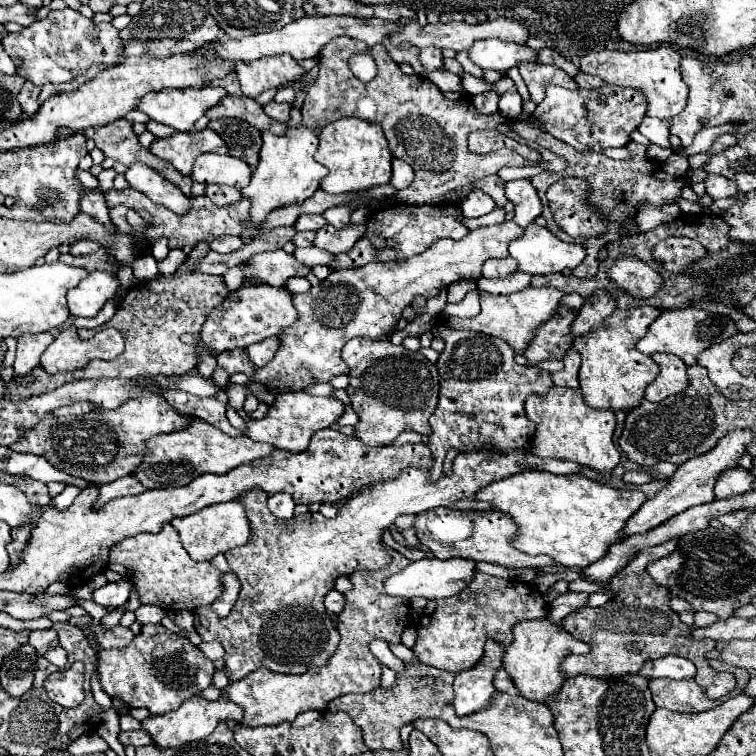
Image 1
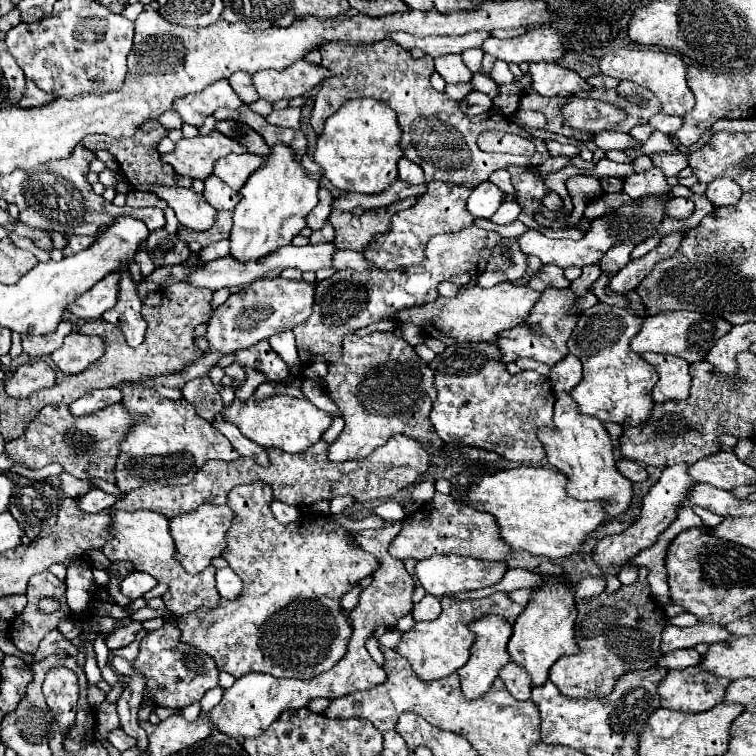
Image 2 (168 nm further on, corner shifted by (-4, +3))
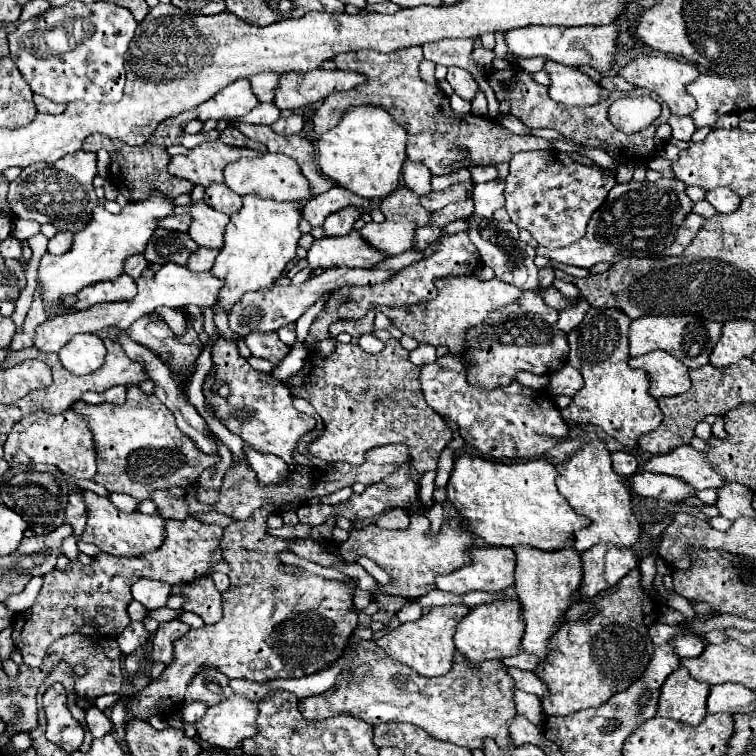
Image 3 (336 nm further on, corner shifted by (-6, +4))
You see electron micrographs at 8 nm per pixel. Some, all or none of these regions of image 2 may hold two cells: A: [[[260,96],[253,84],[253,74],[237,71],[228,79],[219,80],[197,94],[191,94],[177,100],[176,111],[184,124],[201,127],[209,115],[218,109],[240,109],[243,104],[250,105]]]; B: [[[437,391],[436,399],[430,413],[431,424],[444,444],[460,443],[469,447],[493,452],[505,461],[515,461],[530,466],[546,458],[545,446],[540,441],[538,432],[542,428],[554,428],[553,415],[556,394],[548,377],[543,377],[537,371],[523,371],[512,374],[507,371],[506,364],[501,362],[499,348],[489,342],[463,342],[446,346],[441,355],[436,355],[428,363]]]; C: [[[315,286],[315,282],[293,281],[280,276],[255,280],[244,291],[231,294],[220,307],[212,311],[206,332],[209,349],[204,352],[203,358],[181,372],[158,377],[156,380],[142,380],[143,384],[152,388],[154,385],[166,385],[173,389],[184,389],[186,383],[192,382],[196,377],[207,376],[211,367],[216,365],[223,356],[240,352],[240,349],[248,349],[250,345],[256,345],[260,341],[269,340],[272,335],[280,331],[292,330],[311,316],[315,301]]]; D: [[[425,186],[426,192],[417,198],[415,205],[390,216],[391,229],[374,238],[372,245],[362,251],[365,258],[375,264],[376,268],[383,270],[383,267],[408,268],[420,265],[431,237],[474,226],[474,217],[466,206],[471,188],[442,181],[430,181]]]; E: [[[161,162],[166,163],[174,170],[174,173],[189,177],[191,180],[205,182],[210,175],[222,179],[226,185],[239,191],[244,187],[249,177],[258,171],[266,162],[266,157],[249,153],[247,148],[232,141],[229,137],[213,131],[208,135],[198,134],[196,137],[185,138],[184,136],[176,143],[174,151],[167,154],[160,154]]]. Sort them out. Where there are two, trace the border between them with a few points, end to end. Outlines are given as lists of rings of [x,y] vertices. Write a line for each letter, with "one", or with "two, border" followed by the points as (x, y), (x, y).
A: two, border (228, 79), (230, 87), (244, 103)
B: one
C: one
D: one
E: two, border (247, 152), (225, 154), (214, 164), (212, 170), (214, 173)

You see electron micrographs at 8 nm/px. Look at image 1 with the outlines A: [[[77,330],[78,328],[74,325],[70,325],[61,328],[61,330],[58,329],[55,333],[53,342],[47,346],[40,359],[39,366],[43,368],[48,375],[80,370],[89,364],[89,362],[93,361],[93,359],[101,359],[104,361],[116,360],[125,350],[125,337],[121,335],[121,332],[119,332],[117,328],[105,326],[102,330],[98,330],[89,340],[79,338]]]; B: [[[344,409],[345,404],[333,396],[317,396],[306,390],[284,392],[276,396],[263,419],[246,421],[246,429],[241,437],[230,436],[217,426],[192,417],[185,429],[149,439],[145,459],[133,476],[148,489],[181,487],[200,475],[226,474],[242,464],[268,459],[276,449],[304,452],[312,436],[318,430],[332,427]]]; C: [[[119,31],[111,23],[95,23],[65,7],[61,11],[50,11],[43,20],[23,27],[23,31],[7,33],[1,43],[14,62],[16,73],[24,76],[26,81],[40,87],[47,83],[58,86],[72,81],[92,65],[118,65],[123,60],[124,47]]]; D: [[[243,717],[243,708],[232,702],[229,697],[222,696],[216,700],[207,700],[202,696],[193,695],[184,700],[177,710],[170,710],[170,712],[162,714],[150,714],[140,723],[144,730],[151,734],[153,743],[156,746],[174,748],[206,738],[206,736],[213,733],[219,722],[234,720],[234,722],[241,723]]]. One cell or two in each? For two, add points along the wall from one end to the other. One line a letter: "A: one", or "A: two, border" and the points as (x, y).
A: one
B: two, border (243, 435), (247, 435), (255, 441), (271, 443), (276, 448)
C: one
D: one

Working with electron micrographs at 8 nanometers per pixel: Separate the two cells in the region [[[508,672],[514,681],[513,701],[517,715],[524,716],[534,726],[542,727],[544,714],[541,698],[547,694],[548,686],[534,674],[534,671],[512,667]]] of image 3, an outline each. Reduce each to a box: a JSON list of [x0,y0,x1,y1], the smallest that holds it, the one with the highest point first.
[[508,667,548,698],[513,688,544,727]]

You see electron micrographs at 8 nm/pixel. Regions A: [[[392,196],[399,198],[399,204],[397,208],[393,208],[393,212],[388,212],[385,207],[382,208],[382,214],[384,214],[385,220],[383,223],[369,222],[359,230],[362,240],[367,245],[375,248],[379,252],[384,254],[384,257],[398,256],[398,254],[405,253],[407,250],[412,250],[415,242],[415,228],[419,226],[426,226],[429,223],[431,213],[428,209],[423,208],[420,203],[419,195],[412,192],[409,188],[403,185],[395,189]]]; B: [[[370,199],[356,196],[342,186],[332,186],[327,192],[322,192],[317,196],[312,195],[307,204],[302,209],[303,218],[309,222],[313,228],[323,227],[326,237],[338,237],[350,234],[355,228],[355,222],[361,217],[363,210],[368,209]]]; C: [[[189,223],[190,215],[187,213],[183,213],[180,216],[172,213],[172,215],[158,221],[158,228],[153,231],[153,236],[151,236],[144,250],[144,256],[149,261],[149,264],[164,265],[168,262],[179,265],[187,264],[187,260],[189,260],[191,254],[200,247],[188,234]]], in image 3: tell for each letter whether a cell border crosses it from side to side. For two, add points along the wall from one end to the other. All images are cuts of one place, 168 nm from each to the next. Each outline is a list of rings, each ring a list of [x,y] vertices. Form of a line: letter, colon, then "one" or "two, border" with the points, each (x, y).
A: one
B: two, border (362, 210), (353, 205), (338, 209), (324, 220), (322, 226)
C: two, border (158, 227), (173, 229), (187, 233)

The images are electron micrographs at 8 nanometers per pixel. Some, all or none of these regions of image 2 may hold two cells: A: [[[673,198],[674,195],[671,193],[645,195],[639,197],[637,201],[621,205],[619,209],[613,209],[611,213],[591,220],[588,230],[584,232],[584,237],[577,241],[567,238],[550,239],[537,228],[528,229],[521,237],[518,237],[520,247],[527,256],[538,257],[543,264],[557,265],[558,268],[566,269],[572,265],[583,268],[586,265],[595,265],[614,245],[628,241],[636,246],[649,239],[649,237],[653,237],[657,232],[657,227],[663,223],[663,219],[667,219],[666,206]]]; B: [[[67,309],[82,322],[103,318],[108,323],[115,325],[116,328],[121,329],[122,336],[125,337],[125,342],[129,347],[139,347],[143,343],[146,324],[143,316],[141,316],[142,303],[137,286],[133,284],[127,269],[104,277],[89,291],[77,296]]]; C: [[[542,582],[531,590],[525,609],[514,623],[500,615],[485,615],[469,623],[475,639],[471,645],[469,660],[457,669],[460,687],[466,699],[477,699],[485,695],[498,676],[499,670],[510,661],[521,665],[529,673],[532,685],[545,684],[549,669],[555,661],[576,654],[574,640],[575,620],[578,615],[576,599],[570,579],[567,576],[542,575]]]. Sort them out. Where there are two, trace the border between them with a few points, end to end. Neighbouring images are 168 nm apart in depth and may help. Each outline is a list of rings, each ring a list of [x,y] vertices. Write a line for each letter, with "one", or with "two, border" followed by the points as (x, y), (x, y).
A: one
B: two, border (120, 273), (119, 292), (116, 303), (102, 317)
C: two, border (512, 624), (510, 638), (506, 644), (511, 660)

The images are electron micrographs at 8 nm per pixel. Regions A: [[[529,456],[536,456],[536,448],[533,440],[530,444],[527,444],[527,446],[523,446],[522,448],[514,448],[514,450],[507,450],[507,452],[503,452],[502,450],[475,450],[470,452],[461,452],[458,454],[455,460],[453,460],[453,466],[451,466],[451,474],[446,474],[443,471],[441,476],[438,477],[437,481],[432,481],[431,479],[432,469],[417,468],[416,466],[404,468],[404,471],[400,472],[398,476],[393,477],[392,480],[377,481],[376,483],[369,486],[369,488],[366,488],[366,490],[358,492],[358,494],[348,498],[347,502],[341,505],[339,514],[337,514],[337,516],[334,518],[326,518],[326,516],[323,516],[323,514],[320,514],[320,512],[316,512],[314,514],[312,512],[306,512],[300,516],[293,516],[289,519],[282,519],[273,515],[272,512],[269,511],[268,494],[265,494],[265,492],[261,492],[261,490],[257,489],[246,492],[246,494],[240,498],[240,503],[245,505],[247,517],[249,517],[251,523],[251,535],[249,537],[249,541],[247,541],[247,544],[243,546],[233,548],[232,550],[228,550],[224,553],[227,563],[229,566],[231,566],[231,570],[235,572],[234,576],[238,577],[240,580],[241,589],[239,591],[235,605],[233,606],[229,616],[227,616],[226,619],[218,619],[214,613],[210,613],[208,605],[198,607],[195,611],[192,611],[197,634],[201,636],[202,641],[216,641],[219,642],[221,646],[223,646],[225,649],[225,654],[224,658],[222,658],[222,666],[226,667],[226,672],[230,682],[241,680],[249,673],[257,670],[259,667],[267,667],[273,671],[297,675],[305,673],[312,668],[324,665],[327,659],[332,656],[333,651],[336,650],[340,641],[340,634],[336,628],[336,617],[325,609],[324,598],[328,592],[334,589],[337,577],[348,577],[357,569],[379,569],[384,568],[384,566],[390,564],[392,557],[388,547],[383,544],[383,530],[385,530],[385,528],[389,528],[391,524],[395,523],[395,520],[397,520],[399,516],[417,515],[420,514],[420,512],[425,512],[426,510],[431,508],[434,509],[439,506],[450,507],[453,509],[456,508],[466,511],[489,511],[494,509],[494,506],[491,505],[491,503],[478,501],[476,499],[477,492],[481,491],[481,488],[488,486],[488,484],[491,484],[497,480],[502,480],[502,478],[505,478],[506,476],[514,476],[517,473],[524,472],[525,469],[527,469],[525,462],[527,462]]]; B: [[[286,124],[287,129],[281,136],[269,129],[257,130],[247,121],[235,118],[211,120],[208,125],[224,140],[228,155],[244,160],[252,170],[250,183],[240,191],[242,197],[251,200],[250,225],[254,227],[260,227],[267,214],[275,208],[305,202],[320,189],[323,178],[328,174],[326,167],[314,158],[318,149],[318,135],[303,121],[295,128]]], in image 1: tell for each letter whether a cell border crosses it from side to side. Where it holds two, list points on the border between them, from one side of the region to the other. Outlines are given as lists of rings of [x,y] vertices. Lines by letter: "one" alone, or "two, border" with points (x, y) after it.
A: one
B: two, border (262, 131), (261, 145), (258, 153), (259, 158), (254, 171)

